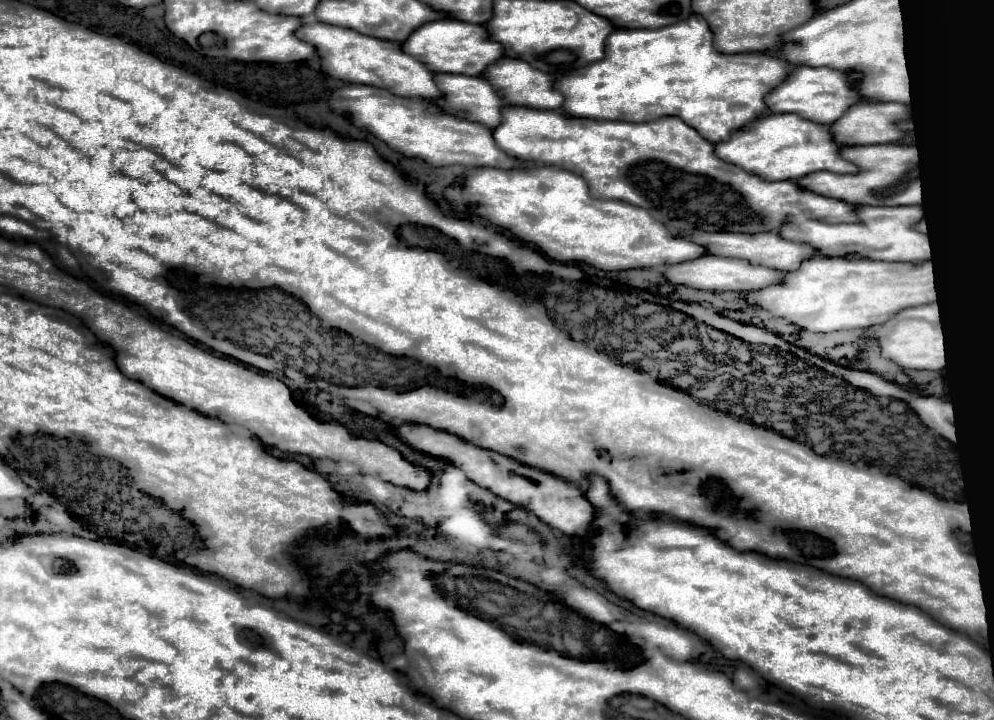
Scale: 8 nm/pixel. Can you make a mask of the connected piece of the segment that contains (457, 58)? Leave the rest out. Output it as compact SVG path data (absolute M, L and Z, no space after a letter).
M435 19L423 23L401 43L401 51L421 61L433 73L459 75L481 75L489 63L495 63L503 55L501 45L489 39L483 25L457 23L457 19Z

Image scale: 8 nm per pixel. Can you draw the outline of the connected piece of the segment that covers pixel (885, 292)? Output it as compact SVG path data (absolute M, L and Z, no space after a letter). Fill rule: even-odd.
M811 257L805 259L795 271L783 273L779 283L763 287L759 291L745 291L741 299L749 307L761 307L775 317L785 317L787 321L799 325L807 331L839 331L839 329L857 329L869 327L869 323L877 323L877 319L885 319L885 315L893 315L893 311L903 311L905 307L917 307L921 303L937 301L935 287L935 267L933 263L921 263L913 267L911 263L881 263L869 259L837 259L837 257Z

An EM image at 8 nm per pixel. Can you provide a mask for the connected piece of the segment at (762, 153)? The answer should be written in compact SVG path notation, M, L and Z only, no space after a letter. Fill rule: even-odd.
M763 115L731 131L729 141L715 145L715 155L765 181L795 181L815 171L857 173L853 163L841 159L839 149L841 147L833 143L833 135L829 135L829 127L809 123L799 115Z

